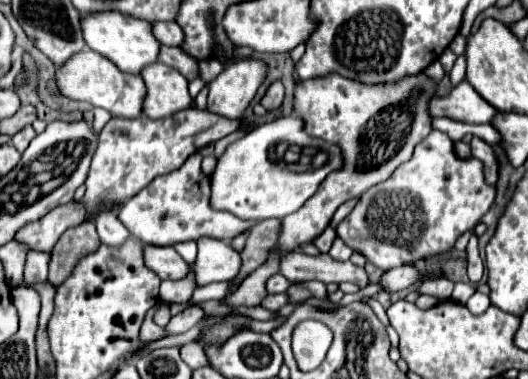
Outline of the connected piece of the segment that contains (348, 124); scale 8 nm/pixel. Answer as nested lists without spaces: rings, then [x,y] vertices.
[[[424,72],[416,76],[402,78],[396,84],[360,84],[346,80],[338,74],[330,74],[330,78],[316,78],[300,82],[294,90],[294,112],[300,114],[306,122],[306,132],[310,136],[318,136],[326,142],[338,144],[344,154],[344,168],[332,172],[322,186],[318,188],[318,194],[302,206],[302,210],[296,210],[294,214],[288,214],[282,218],[280,238],[278,238],[278,250],[274,250],[268,260],[254,270],[240,288],[226,298],[226,304],[238,306],[256,306],[266,296],[266,280],[272,274],[278,274],[280,260],[284,252],[298,252],[302,246],[310,244],[322,230],[330,224],[330,218],[334,216],[336,208],[344,204],[350,198],[362,196],[370,186],[380,184],[392,176],[392,172],[412,158],[414,146],[424,140],[430,134],[430,122],[428,116],[428,102],[436,94],[436,84],[424,76]]]

